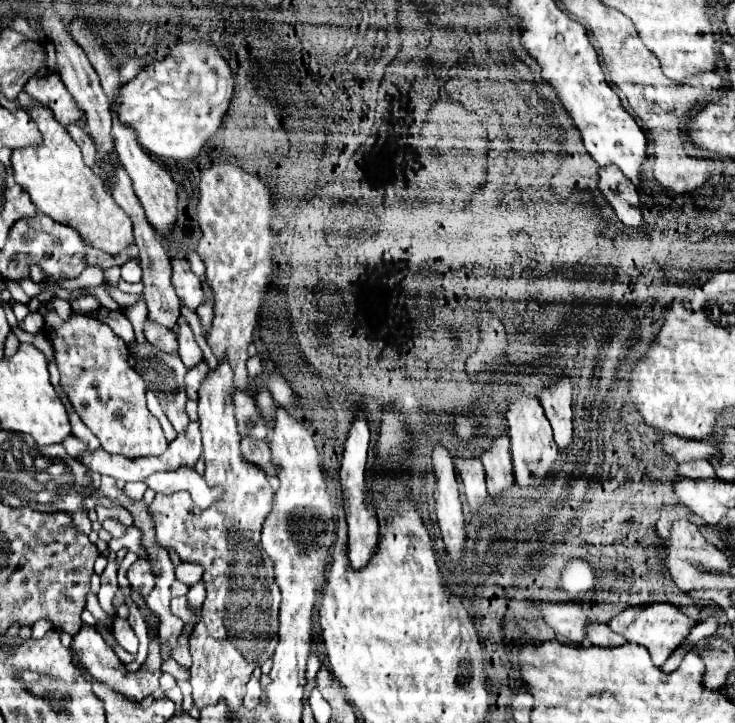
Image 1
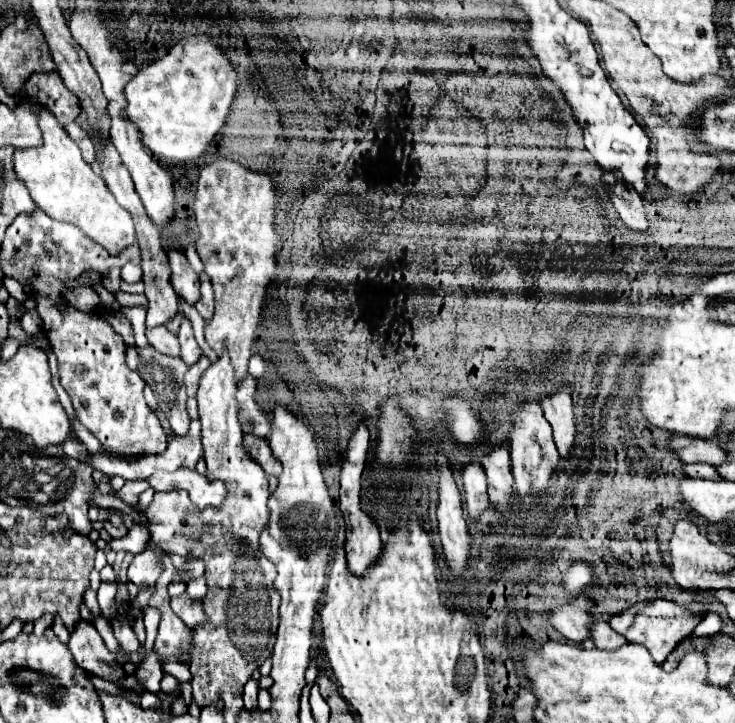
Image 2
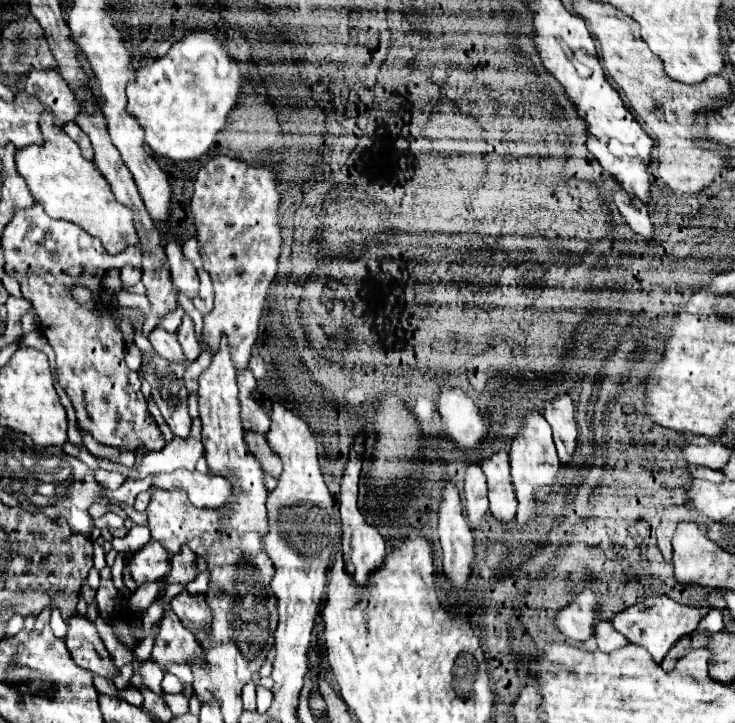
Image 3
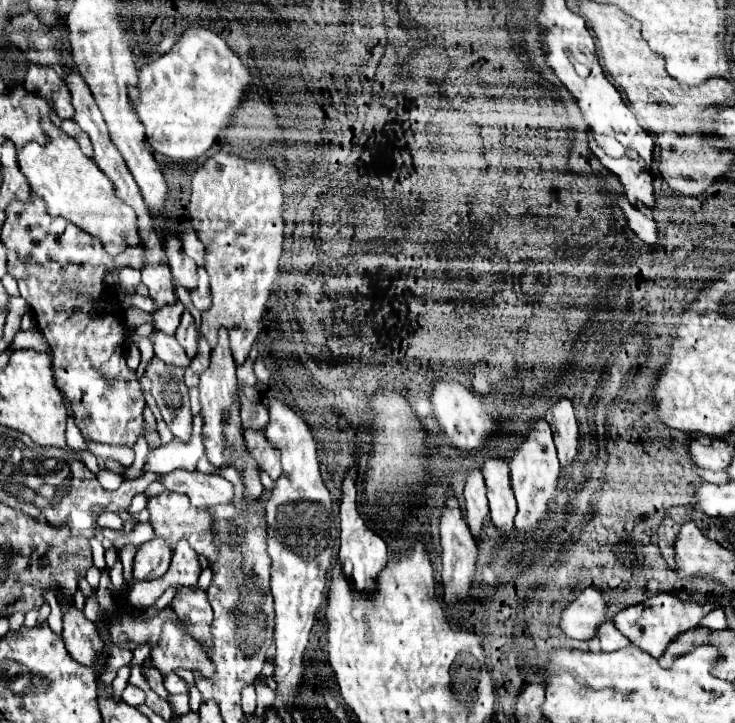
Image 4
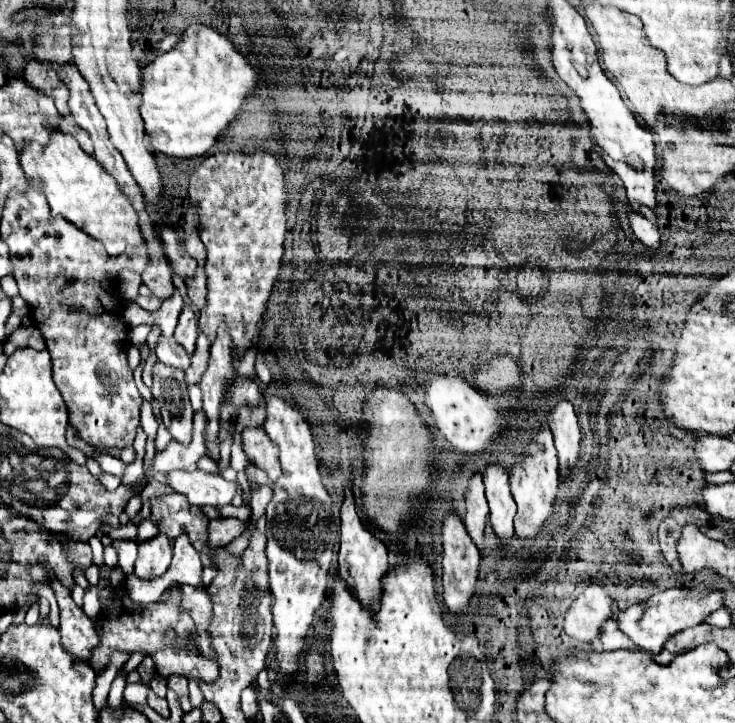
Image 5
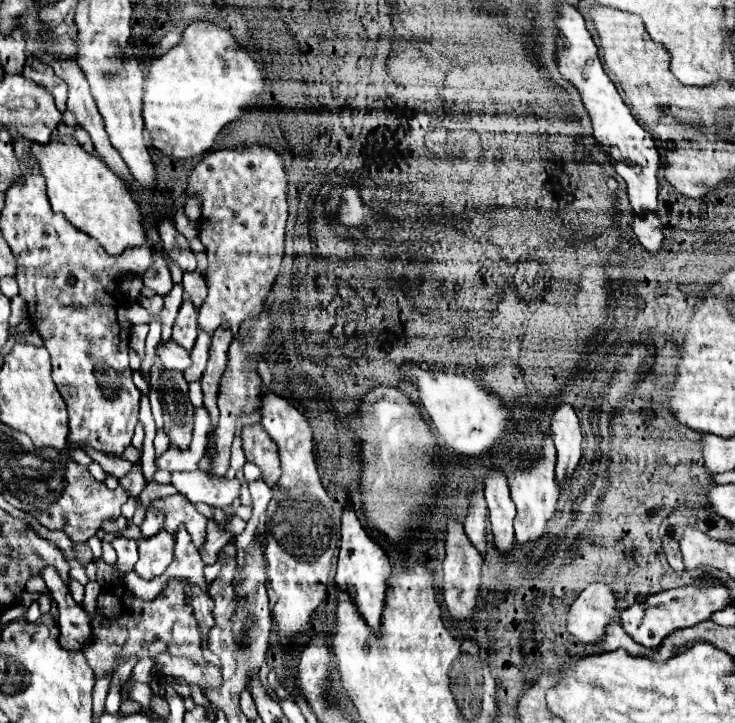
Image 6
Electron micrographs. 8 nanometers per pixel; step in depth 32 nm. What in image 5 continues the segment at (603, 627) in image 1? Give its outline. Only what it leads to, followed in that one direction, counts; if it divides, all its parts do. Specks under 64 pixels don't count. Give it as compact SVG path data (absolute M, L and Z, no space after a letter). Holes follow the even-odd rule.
M608 620L608 624L604 624L604 634L600 636L604 650L638 650L638 646L618 628L616 620Z

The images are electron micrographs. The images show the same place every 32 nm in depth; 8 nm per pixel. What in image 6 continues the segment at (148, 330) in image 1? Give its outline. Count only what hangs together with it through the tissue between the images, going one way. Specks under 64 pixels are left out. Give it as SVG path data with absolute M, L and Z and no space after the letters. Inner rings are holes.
M170 340L168 344L164 344L162 348L158 348L158 354L162 358L162 364L164 368L168 370L178 370L178 372L184 372L186 368L190 368L192 360L190 360L190 354L180 348L174 340Z

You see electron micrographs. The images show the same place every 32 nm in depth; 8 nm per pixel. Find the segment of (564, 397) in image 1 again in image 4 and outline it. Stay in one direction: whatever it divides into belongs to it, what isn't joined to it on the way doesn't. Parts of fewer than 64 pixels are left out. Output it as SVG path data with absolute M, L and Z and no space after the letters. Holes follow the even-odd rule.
M566 398L558 400L546 412L546 422L552 428L560 464L572 464L576 460L578 442L580 442L580 432L578 432L578 422L576 422L576 416L574 416L572 402L566 400Z

